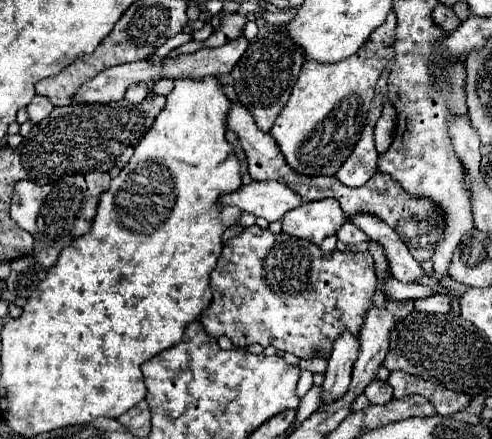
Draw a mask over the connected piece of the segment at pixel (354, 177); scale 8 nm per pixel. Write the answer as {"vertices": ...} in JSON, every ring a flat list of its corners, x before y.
{"vertices":[[366,125,356,149,338,169,336,177,340,183,348,187,360,187,376,173,376,161,378,153,374,149,374,127]]}

